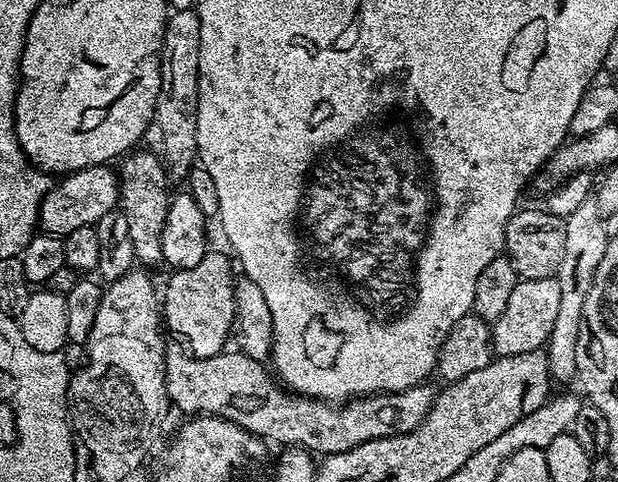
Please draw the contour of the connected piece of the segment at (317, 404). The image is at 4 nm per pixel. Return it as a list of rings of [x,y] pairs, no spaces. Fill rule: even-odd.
[[[169,344],[164,351],[166,391],[175,408],[177,405],[184,415],[224,417],[257,438],[269,437],[280,447],[303,447],[313,455],[350,451],[370,439],[414,431],[436,402],[437,386],[421,383],[397,393],[369,393],[347,403],[329,403],[285,391],[261,362],[250,359],[243,351],[194,357],[183,344],[175,344]]]

